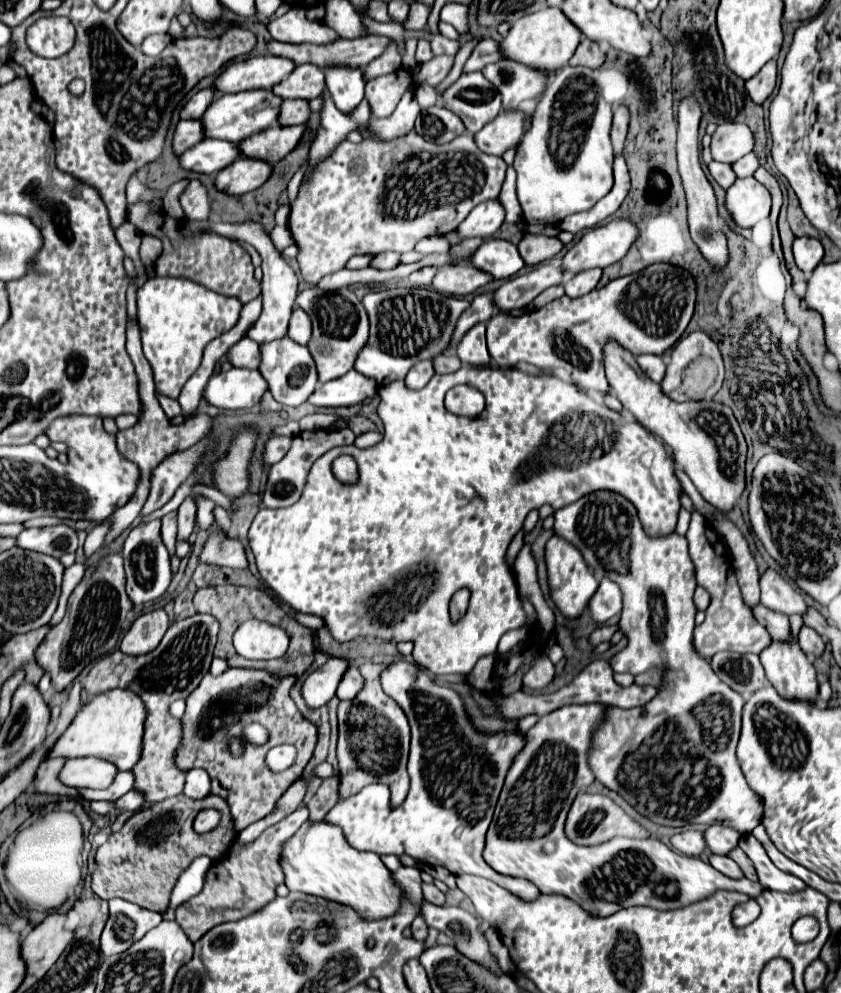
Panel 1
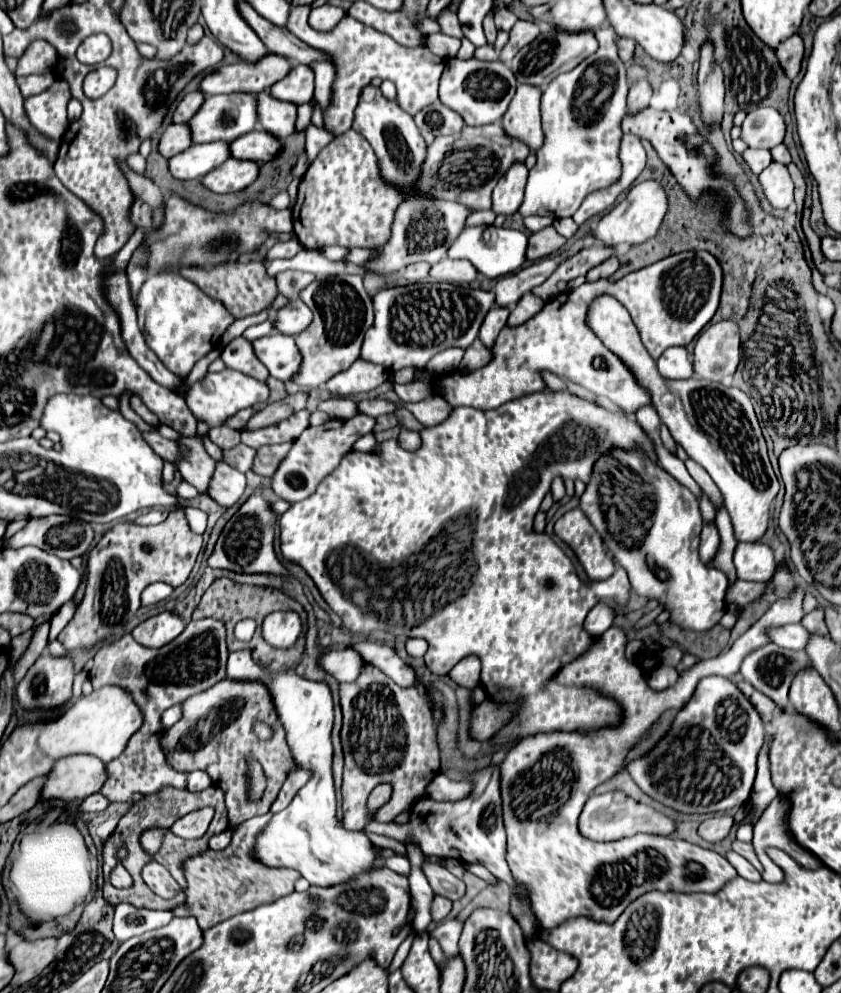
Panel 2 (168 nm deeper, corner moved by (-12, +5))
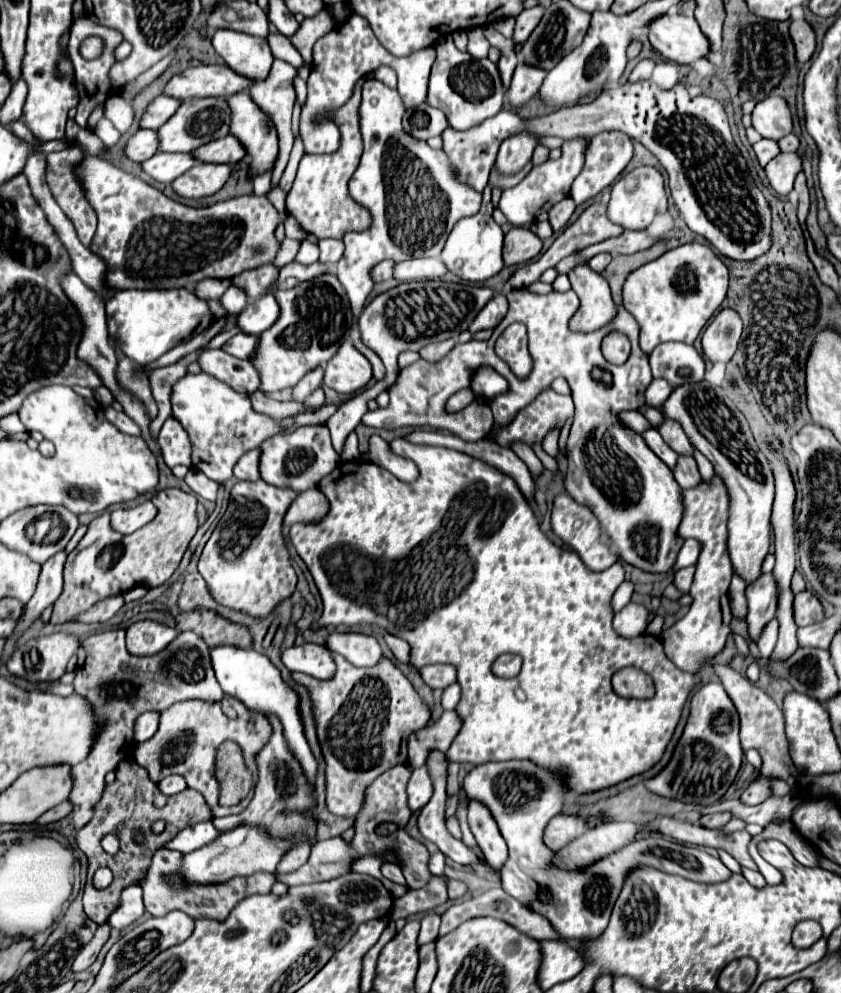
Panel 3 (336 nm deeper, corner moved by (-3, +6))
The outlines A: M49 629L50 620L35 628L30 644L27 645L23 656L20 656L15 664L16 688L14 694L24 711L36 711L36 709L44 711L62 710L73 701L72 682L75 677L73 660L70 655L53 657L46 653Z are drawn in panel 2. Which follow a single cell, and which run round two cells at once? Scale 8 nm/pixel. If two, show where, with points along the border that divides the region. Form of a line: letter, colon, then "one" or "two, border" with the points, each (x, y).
A: two, border (45, 653), (43, 652), (34, 661), (24, 676), (16, 683)

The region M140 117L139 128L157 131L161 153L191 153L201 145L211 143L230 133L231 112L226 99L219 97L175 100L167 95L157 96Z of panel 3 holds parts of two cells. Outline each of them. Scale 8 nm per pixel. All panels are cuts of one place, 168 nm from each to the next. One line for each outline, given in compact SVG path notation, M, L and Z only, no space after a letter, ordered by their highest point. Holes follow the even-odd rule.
M162 95L157 96L150 103L140 117L139 128L157 131L163 123L166 123L166 120L174 116L176 110L179 109L180 100Z
M219 97L191 98L180 101L179 109L170 120L166 120L157 130L161 153L191 153L201 145L211 143L230 133L231 112L226 99Z

